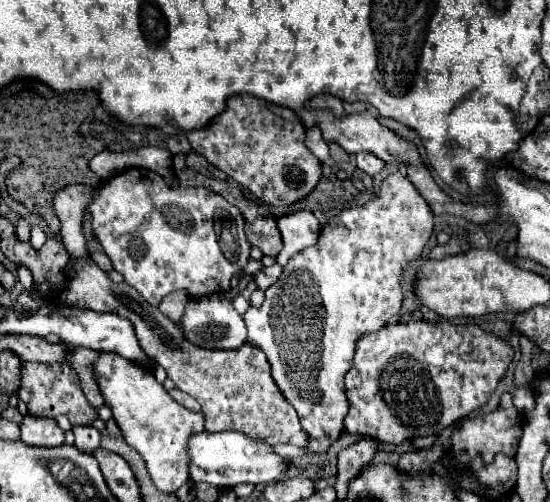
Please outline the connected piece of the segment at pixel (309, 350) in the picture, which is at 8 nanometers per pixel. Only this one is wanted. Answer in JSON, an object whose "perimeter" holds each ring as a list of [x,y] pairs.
{"perimeter":[[[391,173],[383,183],[381,183],[381,191],[377,193],[375,199],[371,199],[369,203],[365,205],[351,205],[351,207],[345,207],[337,217],[333,217],[329,223],[325,223],[319,231],[319,239],[313,247],[307,247],[303,251],[299,251],[295,257],[289,259],[289,263],[283,267],[283,273],[281,277],[265,291],[265,301],[261,307],[249,307],[247,313],[243,315],[243,319],[247,317],[247,331],[249,331],[249,341],[251,345],[259,347],[265,355],[267,355],[267,361],[271,365],[271,373],[273,373],[273,379],[279,387],[279,391],[283,393],[283,397],[289,401],[289,405],[297,411],[299,415],[299,423],[301,423],[301,429],[305,431],[307,435],[307,445],[305,445],[305,451],[307,451],[307,457],[313,457],[313,455],[323,455],[327,453],[327,449],[345,433],[345,415],[349,413],[349,401],[347,401],[347,393],[345,393],[345,375],[347,371],[351,369],[351,361],[353,361],[353,355],[355,355],[355,343],[359,337],[363,335],[369,335],[369,333],[375,333],[379,331],[393,315],[399,313],[401,309],[401,299],[403,299],[403,289],[401,289],[401,277],[403,277],[403,269],[407,267],[409,261],[417,259],[425,247],[425,243],[429,241],[433,233],[433,213],[427,205],[427,201],[419,195],[419,191],[413,187],[413,183],[403,175],[403,173]]]}

